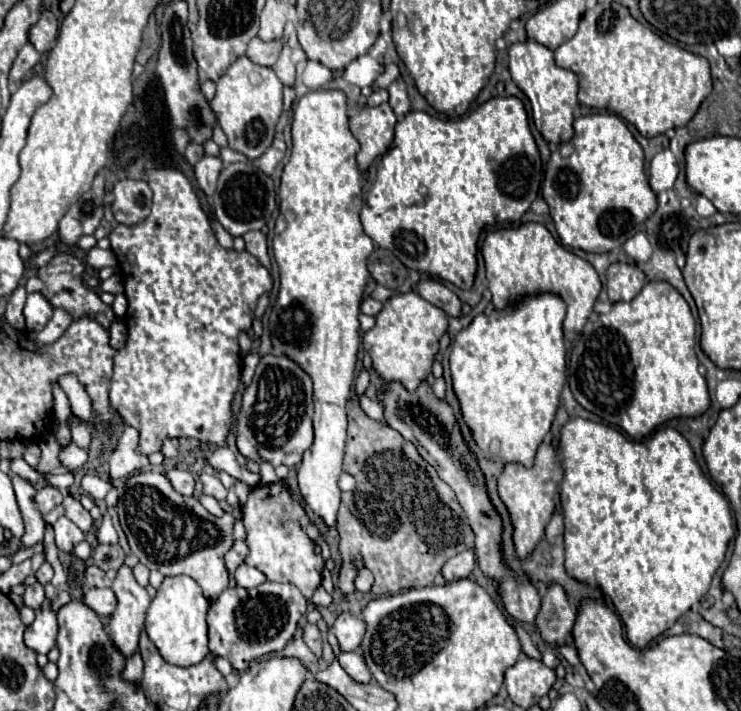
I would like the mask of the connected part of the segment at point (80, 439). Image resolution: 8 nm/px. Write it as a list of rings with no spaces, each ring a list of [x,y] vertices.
[[[74,424],[72,428],[70,428],[70,432],[72,432],[72,442],[76,444],[76,446],[80,446],[82,450],[90,450],[90,432],[88,432],[88,428],[84,426],[84,424]]]

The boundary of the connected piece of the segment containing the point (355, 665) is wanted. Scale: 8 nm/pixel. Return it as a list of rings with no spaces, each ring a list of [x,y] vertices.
[[[356,652],[340,654],[340,656],[338,656],[338,662],[340,662],[340,666],[346,670],[346,674],[348,674],[350,678],[354,678],[356,682],[362,682],[362,684],[370,682],[372,674],[368,672],[366,662],[364,662],[364,658],[362,658],[360,654],[356,654]]]

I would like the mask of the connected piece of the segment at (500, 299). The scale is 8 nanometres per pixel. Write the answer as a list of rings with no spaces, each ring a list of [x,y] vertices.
[[[528,222],[518,228],[500,228],[486,234],[482,242],[482,256],[486,262],[488,290],[492,292],[492,304],[496,310],[504,308],[510,300],[518,300],[526,294],[554,292],[568,304],[564,330],[580,332],[592,314],[592,306],[600,294],[602,282],[590,262],[564,250],[546,226]]]

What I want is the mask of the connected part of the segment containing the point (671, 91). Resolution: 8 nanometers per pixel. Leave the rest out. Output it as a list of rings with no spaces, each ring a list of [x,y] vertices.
[[[600,2],[592,10],[586,10],[578,32],[560,44],[554,54],[560,68],[578,74],[580,104],[622,116],[646,138],[690,122],[712,92],[706,58],[666,42],[632,18],[628,8],[618,2]]]

